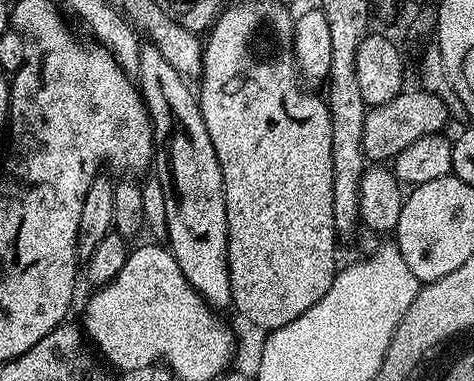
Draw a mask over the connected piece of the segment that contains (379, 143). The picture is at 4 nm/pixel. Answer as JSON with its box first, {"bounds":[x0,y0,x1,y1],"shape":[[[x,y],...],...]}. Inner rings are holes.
{"bounds":[362,90,450,162],"shape":[[[405,90],[382,106],[368,109],[366,122],[362,126],[362,146],[365,157],[372,162],[395,161],[406,146],[418,142],[418,138],[426,138],[435,132],[443,133],[444,123],[450,120],[450,113],[445,97],[435,96],[433,92],[423,90]]]}

